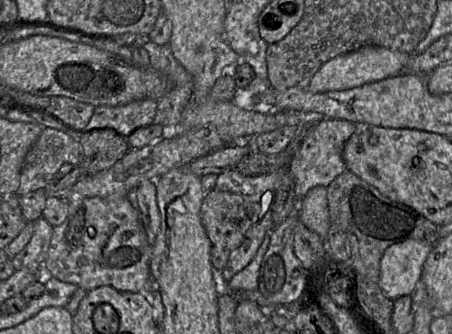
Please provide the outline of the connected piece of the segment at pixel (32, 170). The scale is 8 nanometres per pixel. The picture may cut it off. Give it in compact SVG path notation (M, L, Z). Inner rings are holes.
M42 128L40 136L25 156L16 195L44 189L62 165L81 165L82 161L83 150L77 135L70 131Z

